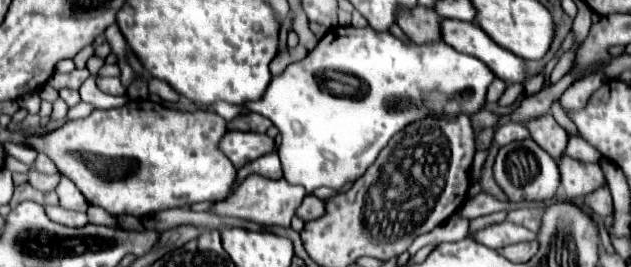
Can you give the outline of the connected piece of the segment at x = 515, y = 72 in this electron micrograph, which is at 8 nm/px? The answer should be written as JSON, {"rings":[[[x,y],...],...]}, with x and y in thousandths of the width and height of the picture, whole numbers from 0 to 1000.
{"rings":[[[702,75],[699,120],[702,120],[702,157],[705,157],[705,165],[718,172],[724,195],[737,195],[737,202],[743,202],[743,210],[759,217],[762,232],[769,232],[769,240],[778,255],[778,270],[781,270],[788,292],[794,292],[794,300],[800,300],[800,307],[826,315],[835,352],[848,352],[848,345],[854,345],[854,337],[861,330],[861,285],[845,285],[845,277],[835,262],[832,225],[819,217],[816,202],[810,202],[810,195],[803,195],[800,180],[794,180],[791,165],[784,165],[756,90],[737,90],[737,82],[727,82],[727,75]]]}

